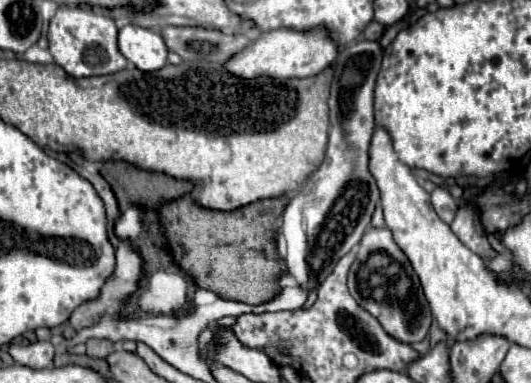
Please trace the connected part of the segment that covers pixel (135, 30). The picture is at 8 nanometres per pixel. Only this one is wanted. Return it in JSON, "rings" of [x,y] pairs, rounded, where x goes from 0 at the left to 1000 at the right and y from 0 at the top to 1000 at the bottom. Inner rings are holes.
{"rings":[[[249,60],[234,65],[222,81],[222,128],[264,185],[298,185],[313,170],[316,123],[305,91],[290,76],[260,70]]]}

